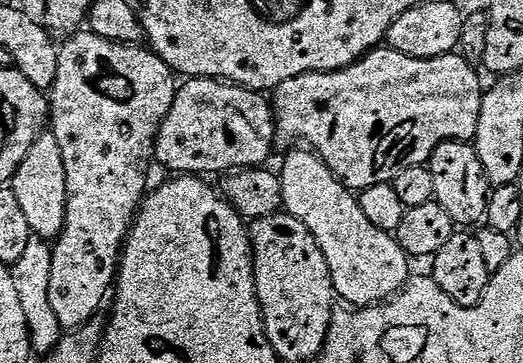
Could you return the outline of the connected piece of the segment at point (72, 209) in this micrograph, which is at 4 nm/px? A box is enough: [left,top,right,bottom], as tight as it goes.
[49,31,177,331]

